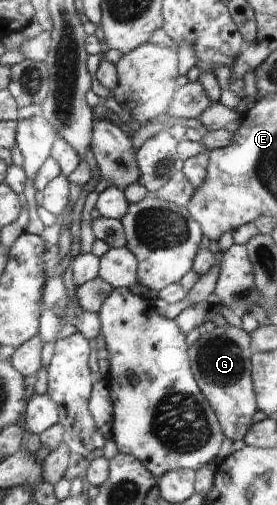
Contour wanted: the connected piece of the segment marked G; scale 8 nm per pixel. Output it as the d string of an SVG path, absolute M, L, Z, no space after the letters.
M223 325L203 333L195 345L189 347L189 361L193 361L193 377L213 408L225 437L239 441L252 427L251 419L257 411L256 393L251 385L251 363L249 363L249 335L243 328Z

